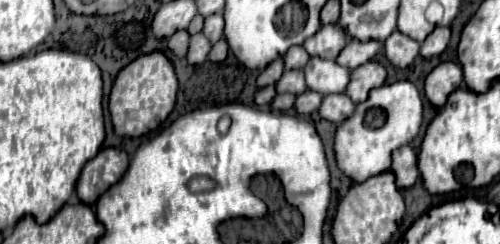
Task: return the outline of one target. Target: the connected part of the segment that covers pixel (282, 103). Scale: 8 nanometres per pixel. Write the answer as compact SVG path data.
M284 93L284 95L276 95L272 101L272 109L274 111L290 111L294 105L296 97L292 93Z

